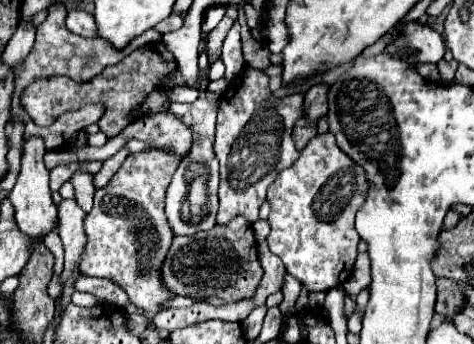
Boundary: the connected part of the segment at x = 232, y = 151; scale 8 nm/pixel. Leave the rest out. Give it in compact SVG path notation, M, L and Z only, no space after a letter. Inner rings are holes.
M244 68L238 78L232 82L232 88L224 92L224 98L220 100L218 108L218 122L216 122L216 142L214 152L220 160L220 210L218 210L218 224L230 222L234 216L244 216L250 222L258 220L258 210L262 202L266 200L266 190L282 172L284 168L290 168L298 160L298 150L292 142L292 128L298 118L302 118L302 94L292 94L286 98L274 98L268 90L268 76L254 68Z

